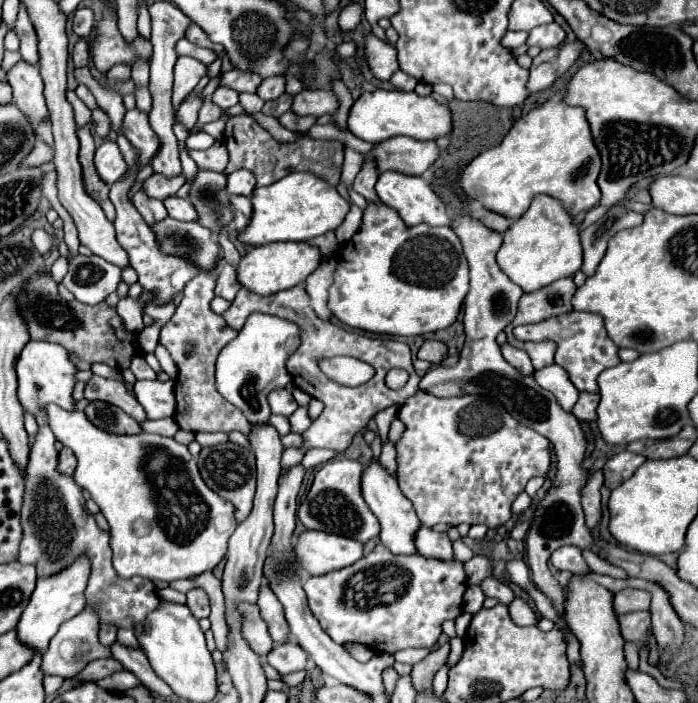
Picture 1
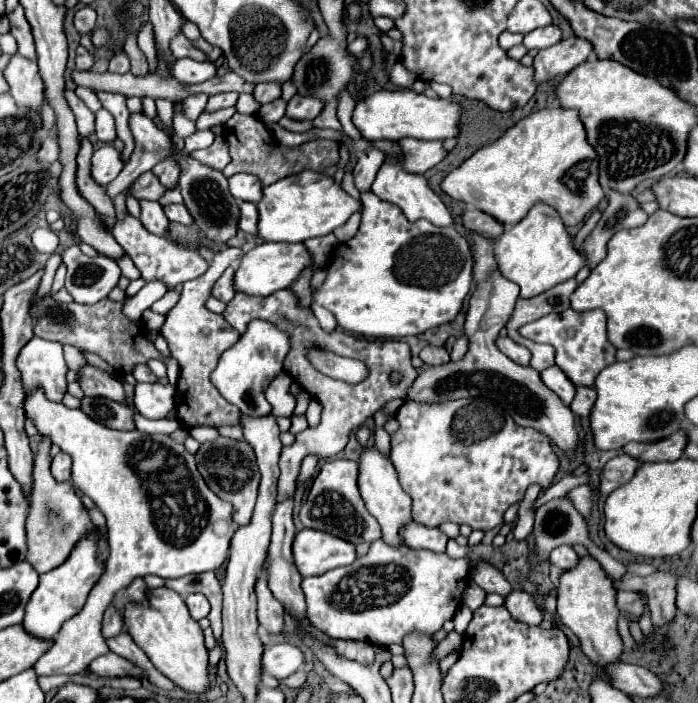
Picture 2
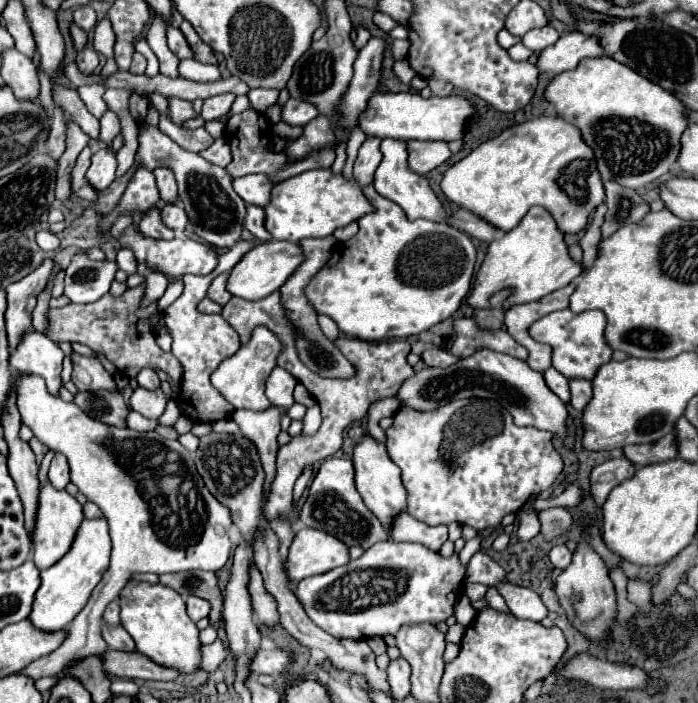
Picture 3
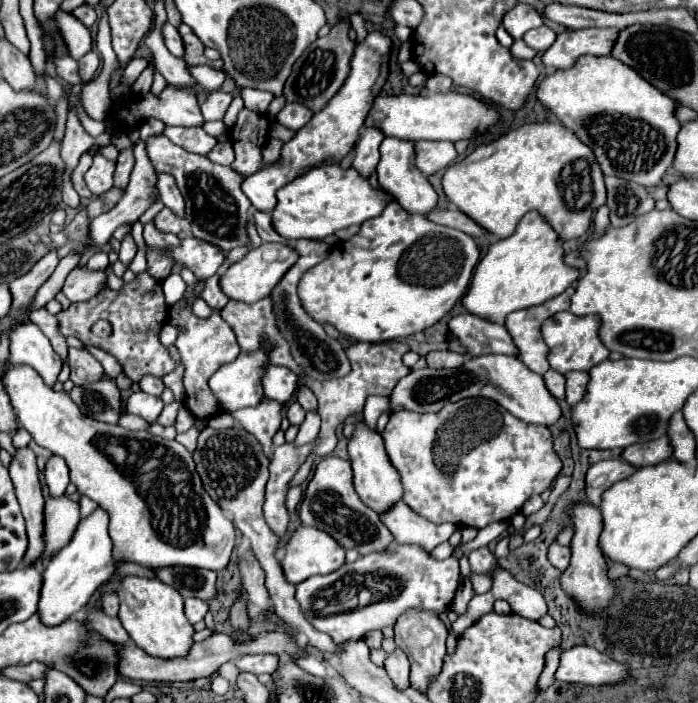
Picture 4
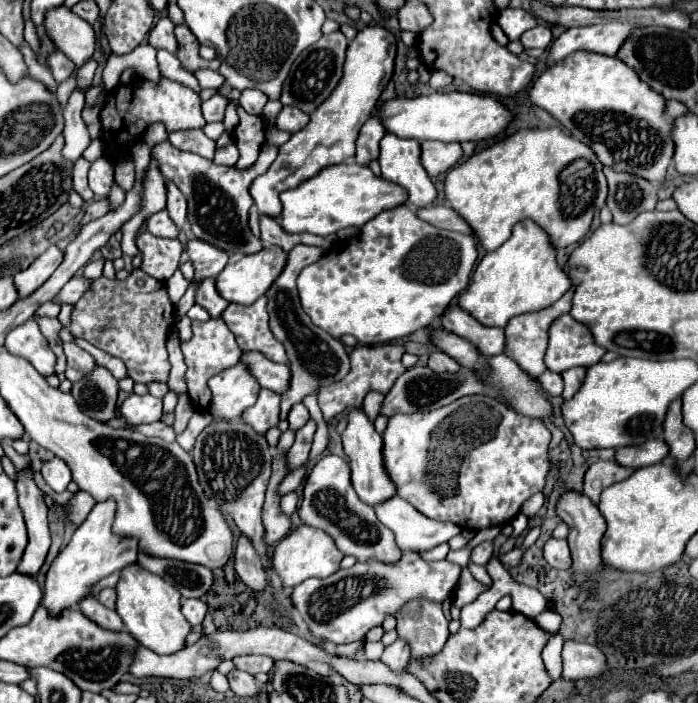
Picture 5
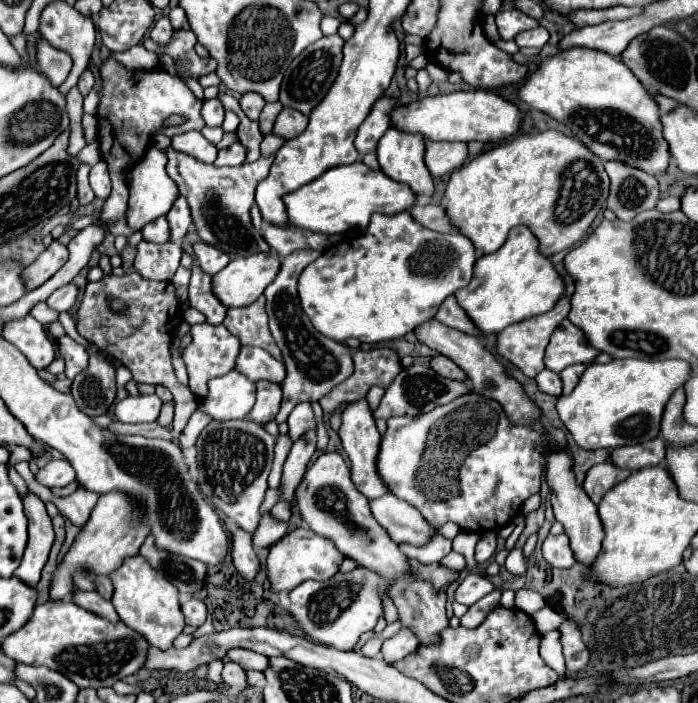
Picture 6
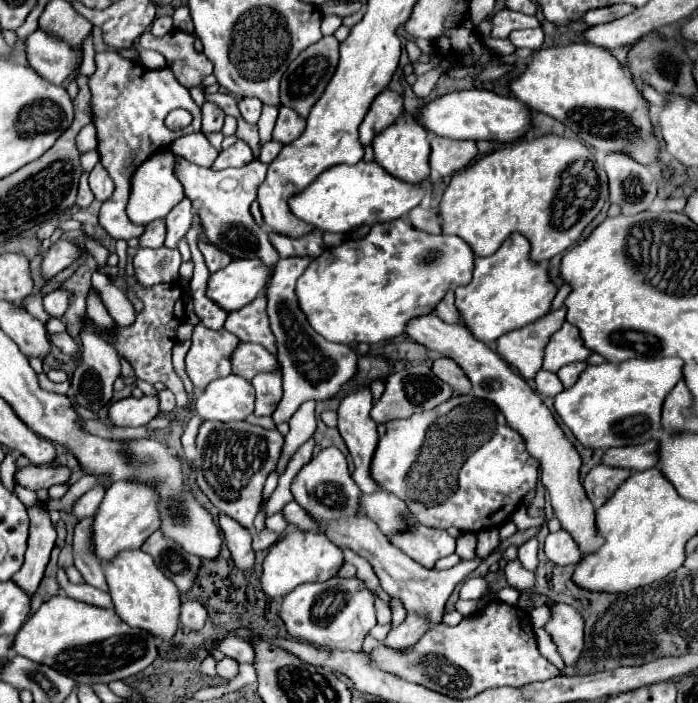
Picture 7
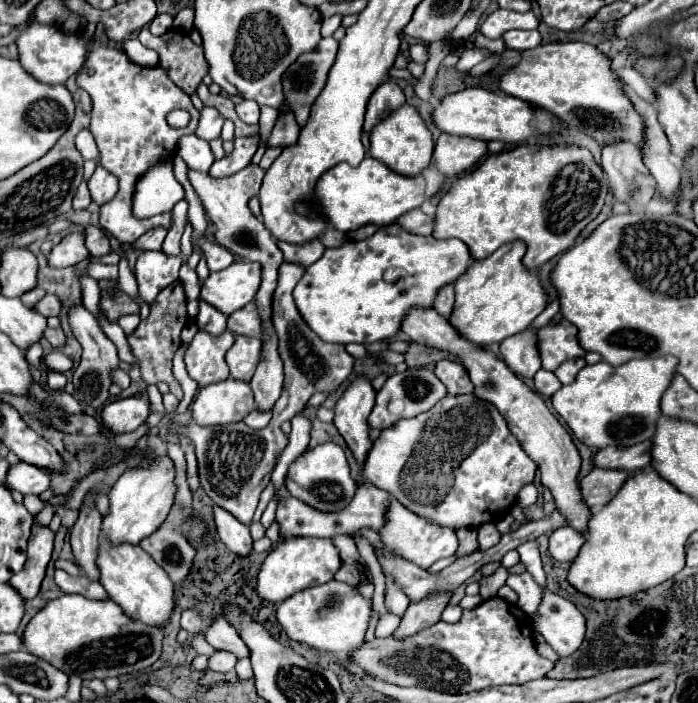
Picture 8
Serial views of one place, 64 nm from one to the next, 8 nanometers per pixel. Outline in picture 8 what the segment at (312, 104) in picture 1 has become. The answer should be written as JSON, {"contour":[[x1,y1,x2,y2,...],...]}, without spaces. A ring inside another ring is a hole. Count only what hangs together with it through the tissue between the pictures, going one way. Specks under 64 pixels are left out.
{"contour":[[284,110,280,116,278,116,278,122,268,138,268,146,290,146,298,140,298,134,300,134,300,126,294,118,294,112,292,110]]}

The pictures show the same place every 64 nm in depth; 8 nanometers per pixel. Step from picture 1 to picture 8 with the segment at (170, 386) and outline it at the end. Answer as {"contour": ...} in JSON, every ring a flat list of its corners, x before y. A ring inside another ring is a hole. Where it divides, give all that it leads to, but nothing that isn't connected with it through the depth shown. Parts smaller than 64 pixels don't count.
{"contour":[[132,396,124,400,116,400,104,406,102,420,114,434,134,432,140,424,150,416,150,402,144,396]]}

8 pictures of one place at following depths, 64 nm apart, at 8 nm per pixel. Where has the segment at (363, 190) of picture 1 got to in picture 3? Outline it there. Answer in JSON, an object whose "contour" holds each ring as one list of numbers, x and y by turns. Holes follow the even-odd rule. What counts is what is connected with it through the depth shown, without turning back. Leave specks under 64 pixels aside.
{"contour":[[364,140,358,158,354,162,354,180,364,188,372,182,374,172,378,168,378,164,382,162,382,152,380,152,380,140]]}

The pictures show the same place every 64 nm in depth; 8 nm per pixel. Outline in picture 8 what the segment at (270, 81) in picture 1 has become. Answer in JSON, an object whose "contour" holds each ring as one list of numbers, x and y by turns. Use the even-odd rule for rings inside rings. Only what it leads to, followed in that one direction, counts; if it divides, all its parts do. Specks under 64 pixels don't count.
{"contour":[[242,100,242,102,236,106,236,112,238,112,238,116,240,116,242,122,246,122,246,124,258,124,260,106,258,106,254,100]]}

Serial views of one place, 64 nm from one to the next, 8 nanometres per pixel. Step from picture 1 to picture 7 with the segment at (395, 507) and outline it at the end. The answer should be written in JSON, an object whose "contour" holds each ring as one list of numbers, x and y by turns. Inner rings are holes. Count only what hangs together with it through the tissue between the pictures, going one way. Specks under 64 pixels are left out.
{"contour":[[368,388,358,390,346,398,342,398,340,408,338,408,338,432,344,438,352,462,354,462,354,472,352,472,352,480,358,484,358,488,364,494,374,494,378,492,378,484,370,474,370,466,372,466,372,456,376,452,378,446,378,432,376,432,376,422,370,418,370,410,372,410,372,394]]}

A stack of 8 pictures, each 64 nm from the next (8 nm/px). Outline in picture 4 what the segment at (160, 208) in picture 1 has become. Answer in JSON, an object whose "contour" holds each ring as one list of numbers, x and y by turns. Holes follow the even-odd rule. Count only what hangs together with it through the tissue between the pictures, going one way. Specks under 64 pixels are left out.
{"contour":[[150,220,148,224,144,224,144,240,146,240,148,248,166,248,168,244,178,244,178,242,180,242,178,236,160,232,160,230,154,226,154,220]]}

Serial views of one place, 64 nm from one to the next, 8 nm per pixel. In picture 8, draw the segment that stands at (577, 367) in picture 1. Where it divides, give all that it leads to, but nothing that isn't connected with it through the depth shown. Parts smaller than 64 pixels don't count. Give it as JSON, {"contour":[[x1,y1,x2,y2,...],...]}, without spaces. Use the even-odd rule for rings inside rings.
{"contour":[[562,320,556,326,546,326,540,330,540,358,544,370,556,370,566,360,584,358,586,350,578,344,578,328,568,320]]}

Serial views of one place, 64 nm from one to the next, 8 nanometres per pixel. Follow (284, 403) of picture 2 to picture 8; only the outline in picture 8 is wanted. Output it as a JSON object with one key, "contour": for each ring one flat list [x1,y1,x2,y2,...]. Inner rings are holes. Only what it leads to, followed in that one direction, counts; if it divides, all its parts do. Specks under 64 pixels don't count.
{"contour":[[236,336,234,348,228,350,228,354,226,354,226,362,230,366,230,376,250,382,256,366,260,364,260,352,262,352,260,340]]}

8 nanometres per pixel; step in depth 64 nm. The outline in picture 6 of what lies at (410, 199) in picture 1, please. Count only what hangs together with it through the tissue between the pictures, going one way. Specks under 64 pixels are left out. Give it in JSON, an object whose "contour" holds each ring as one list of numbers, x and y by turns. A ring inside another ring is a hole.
{"contour":[[388,128,388,132,378,142,378,162,382,172,398,182,412,188,416,196,432,196,434,182,424,164,424,138,410,136]]}

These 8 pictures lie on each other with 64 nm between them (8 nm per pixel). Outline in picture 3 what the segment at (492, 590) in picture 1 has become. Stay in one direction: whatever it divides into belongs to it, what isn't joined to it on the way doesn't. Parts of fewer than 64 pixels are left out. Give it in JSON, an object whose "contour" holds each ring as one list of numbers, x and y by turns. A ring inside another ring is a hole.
{"contour":[[476,552,466,568,466,582,478,582,488,588,498,588,506,578,506,572,488,554]]}

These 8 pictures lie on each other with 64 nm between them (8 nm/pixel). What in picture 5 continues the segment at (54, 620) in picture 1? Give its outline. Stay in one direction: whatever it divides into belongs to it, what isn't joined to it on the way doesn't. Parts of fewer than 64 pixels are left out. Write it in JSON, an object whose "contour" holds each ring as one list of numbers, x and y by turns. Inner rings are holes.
{"contour":[[112,500,98,502,88,518,76,528,70,544,60,550,60,554,50,564,44,584,44,598,42,606,48,610,52,618,58,618,68,608,78,608,78,604,92,594,92,586,110,576,112,572,136,562,136,542,134,540,120,540,120,536,112,534,112,516,116,508]]}

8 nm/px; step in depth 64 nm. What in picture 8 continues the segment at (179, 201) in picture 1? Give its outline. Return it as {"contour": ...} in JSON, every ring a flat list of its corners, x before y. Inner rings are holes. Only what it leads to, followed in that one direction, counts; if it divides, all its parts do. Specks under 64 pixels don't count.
{"contour":[[156,226,156,228,148,230,146,234,142,234,138,238,134,242,134,248,138,248,138,250,160,250,162,242,164,242,164,236,166,236,166,228,164,226]]}

